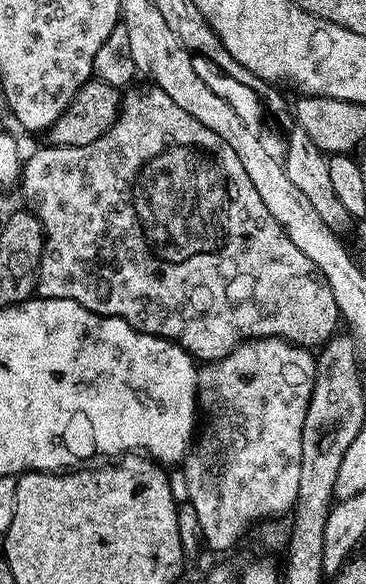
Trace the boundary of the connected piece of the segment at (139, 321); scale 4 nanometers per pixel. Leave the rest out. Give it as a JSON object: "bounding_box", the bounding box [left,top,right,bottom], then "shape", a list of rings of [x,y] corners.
{"bounding_box":[18,84,341,364],"shape":[[[133,84],[123,91],[116,123],[105,134],[98,136],[94,144],[48,144],[45,150],[36,150],[29,158],[27,155],[18,186],[24,189],[23,205],[35,214],[44,229],[44,251],[40,257],[40,275],[36,277],[35,293],[41,298],[73,298],[82,308],[95,314],[104,314],[107,318],[124,318],[135,330],[144,334],[179,342],[181,348],[204,364],[219,362],[234,347],[250,338],[285,338],[305,348],[323,346],[337,333],[336,322],[338,326],[341,316],[334,292],[330,292],[316,265],[305,254],[298,252],[294,240],[290,240],[278,220],[270,216],[266,204],[262,204],[262,196],[258,196],[254,184],[250,184],[250,176],[246,176],[242,160],[234,156],[234,148],[210,132],[210,128],[198,124],[190,112],[178,108],[178,104],[174,104],[174,100],[170,100],[162,88],[155,84],[143,85]]]}

